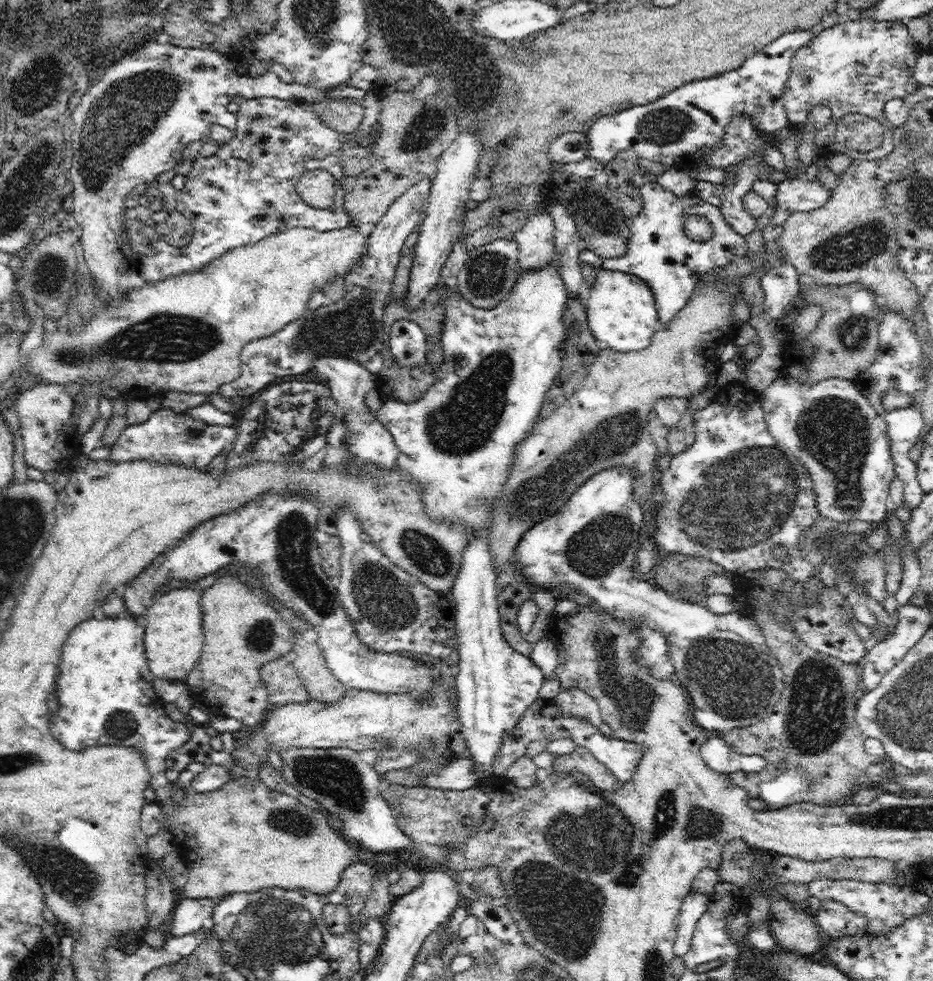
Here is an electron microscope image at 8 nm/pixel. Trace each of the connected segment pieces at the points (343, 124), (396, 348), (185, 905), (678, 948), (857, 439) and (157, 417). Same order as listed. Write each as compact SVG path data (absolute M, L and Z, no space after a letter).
M330 98L310 104L328 128L341 134L352 134L363 122L364 107L356 100L331 100Z
M400 320L387 334L390 353L402 369L413 369L426 363L426 334L414 322Z
M185 896L173 911L171 933L184 936L214 924L214 908L217 902L208 898L188 898Z
M692 890L685 896L679 912L677 935L673 946L675 956L684 956L688 952L698 920L711 904L708 895Z
M784 371L763 390L759 401L770 435L776 443L790 449L810 473L820 516L838 523L854 520L872 523L889 518L889 488L895 472L887 423L862 394L855 381L829 378L810 386L798 382Z
M160 408L146 421L129 425L121 432L117 442L111 446L111 460L121 463L146 459L204 470L220 451L224 455L231 451L238 438L237 426L211 426L202 420L194 420L188 413L185 416L176 414L172 409Z

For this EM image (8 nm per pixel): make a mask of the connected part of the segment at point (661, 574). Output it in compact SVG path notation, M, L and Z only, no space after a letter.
M660 554L656 566L652 568L654 584L668 590L667 592L678 592L680 584L687 586L681 590L680 597L704 604L706 596L704 593L704 579L711 575L728 574L726 570L701 556L686 556L685 554Z

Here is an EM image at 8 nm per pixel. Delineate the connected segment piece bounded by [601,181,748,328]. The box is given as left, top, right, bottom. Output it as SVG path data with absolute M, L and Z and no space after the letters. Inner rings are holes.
M657 181L646 182L640 188L642 208L630 223L630 238L624 256L603 259L602 269L618 270L639 276L654 293L658 310L658 326L669 324L678 311L686 307L698 283L705 283L711 274L729 262L747 253L746 240L726 222L719 204L713 205L702 200L698 194L676 196L660 186ZM702 214L712 224L712 238L696 241L684 233L684 218Z

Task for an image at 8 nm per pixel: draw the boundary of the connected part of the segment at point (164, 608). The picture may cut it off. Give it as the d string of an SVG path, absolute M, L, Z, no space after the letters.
M195 588L172 589L158 595L147 608L145 625L145 653L148 666L156 679L168 679L186 683L202 654L204 633L202 628L200 590Z

